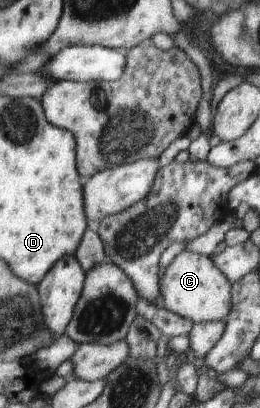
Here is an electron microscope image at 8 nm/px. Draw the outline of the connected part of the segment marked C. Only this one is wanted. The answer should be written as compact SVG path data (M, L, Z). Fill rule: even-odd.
M184 250L165 269L159 291L166 309L191 320L194 324L227 318L232 308L232 283L212 262L211 256Z

